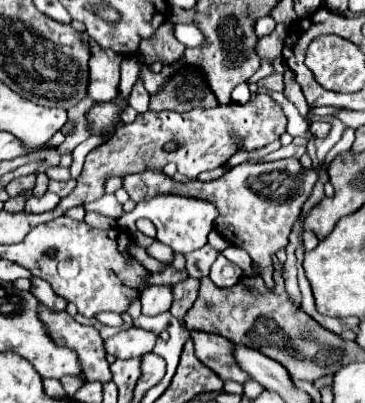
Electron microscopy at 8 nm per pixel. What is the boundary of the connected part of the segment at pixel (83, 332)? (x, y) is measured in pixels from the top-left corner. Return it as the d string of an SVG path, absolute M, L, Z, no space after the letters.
M38 303L38 317L42 317L42 325L46 325L46 331L54 337L56 345L66 345L78 353L86 381L106 383L112 379L102 337L94 327L82 325L66 311L48 309L42 303Z

